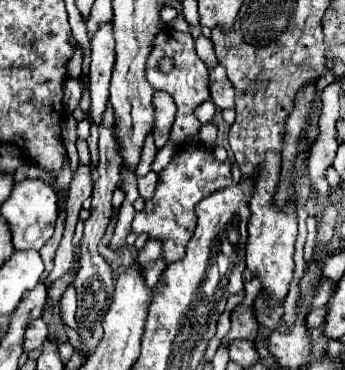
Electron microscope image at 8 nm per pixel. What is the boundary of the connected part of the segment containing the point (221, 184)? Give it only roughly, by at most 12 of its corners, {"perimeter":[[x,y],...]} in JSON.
{"perimeter":[[180,146],[132,230],[182,260],[196,204],[232,184],[232,162]]}

